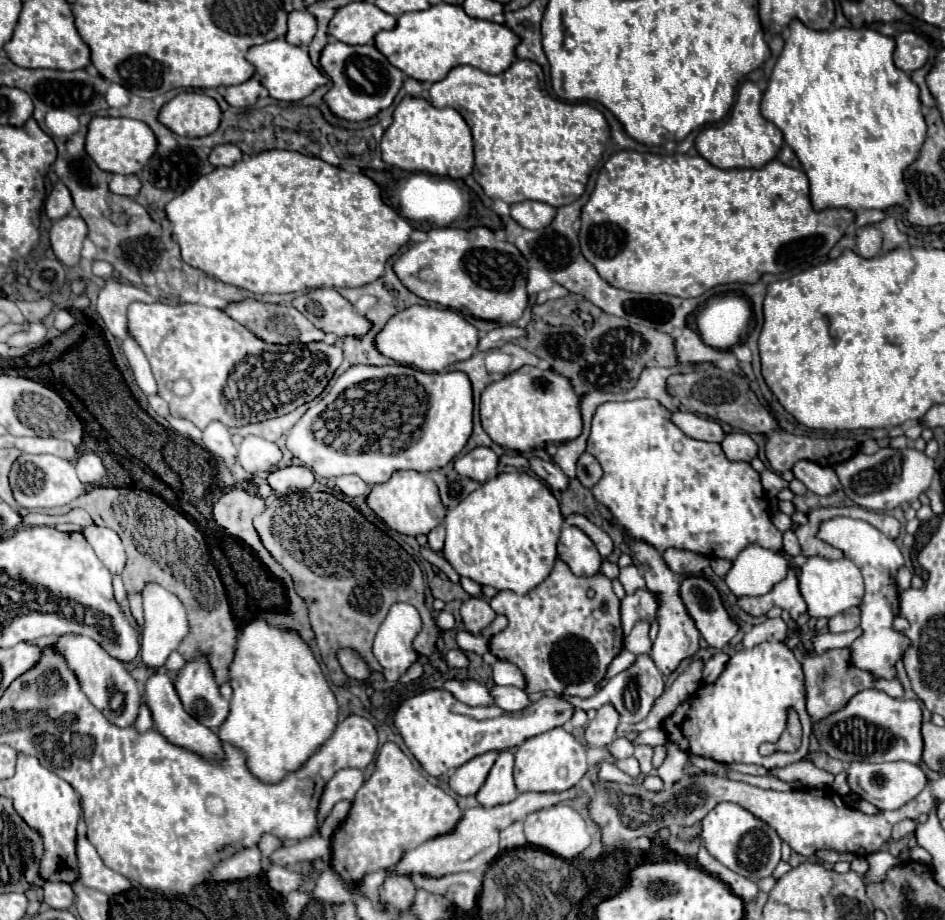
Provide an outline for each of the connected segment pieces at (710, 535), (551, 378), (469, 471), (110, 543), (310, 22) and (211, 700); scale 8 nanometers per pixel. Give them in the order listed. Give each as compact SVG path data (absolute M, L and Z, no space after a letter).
M642 398L642 400L630 400L630 402L604 402L598 406L594 418L592 418L592 430L590 430L590 438L588 438L588 452L592 456L596 456L596 460L600 462L604 474L600 478L600 482L592 488L594 498L606 506L610 510L610 514L614 516L616 524L632 538L636 540L644 540L648 544L652 544L658 552L664 552L666 548L674 546L674 548L684 548L684 550L692 550L692 552L700 552L706 554L708 558L726 558L726 560L734 560L736 554L740 554L742 548L746 548L748 544L760 544L764 548L782 548L782 532L772 524L770 520L770 504L764 498L764 490L760 484L760 474L756 470L752 470L752 466L748 462L730 462L720 444L710 444L710 442L700 442L700 440L692 440L688 436L684 436L672 422L670 422L670 410L666 410L660 402L652 400L652 398Z
M522 366L502 380L488 384L480 396L480 420L496 444L522 454L544 448L546 444L574 440L582 432L578 396L568 378L536 366Z
M474 448L468 454L458 456L454 468L460 476L484 484L498 476L498 456L490 448Z
M96 524L84 528L84 536L94 548L96 556L102 560L102 564L110 570L110 574L122 574L126 566L126 554L120 536L114 530L100 528Z
M294 10L288 14L286 42L292 46L308 46L316 34L316 18L306 10Z
M196 656L192 662L186 662L178 672L174 686L184 710L206 728L214 730L226 720L230 704L220 696L206 656Z

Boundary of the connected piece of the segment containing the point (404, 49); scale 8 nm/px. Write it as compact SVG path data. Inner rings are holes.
M446 2L430 6L428 10L406 12L398 16L392 30L382 30L374 38L374 46L388 58L392 66L420 82L438 82L448 74L450 68L460 64L480 68L488 74L500 74L516 60L514 48L518 42L520 38L508 26L470 18L462 6Z

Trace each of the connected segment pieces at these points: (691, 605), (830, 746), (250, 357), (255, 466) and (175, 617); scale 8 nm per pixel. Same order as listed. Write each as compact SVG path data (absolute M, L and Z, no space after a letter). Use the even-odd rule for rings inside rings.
M686 576L680 582L680 598L688 606L688 614L696 622L702 638L716 650L722 650L740 626L728 614L720 592L704 576Z
M862 690L860 694L852 696L850 702L844 708L840 708L836 714L816 720L812 726L812 734L818 740L818 746L822 752L826 752L830 758L836 758L842 762L906 760L912 764L920 764L920 760L922 760L920 724L922 724L922 710L916 700L896 700L896 698L890 698L888 694L878 692L878 690Z
M132 302L128 306L128 332L144 350L158 382L158 394L168 400L170 412L174 416L180 414L180 418L190 420L200 430L214 420L220 420L226 426L248 426L284 416L320 396L342 362L342 348L338 346L328 342L312 342L310 352L310 346L306 344L270 344L256 338L256 334L240 326L240 322L230 318L224 310L206 308L200 304L172 306L162 302ZM230 380L238 380L242 386L234 384L232 392Z
M243 436L241 443L236 446L236 462L250 474L260 474L274 470L276 464L282 460L282 452L275 442Z
M148 584L142 592L144 598L144 628L142 628L142 646L140 646L140 656L146 666L150 668L162 668L170 652L178 650L180 642L188 634L188 616L186 608L180 602L178 596L172 592L164 590L158 584Z

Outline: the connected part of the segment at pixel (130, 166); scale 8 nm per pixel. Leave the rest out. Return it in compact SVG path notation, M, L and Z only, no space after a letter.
M92 118L86 134L86 154L106 172L136 174L144 168L156 150L154 132L140 120L132 118Z

